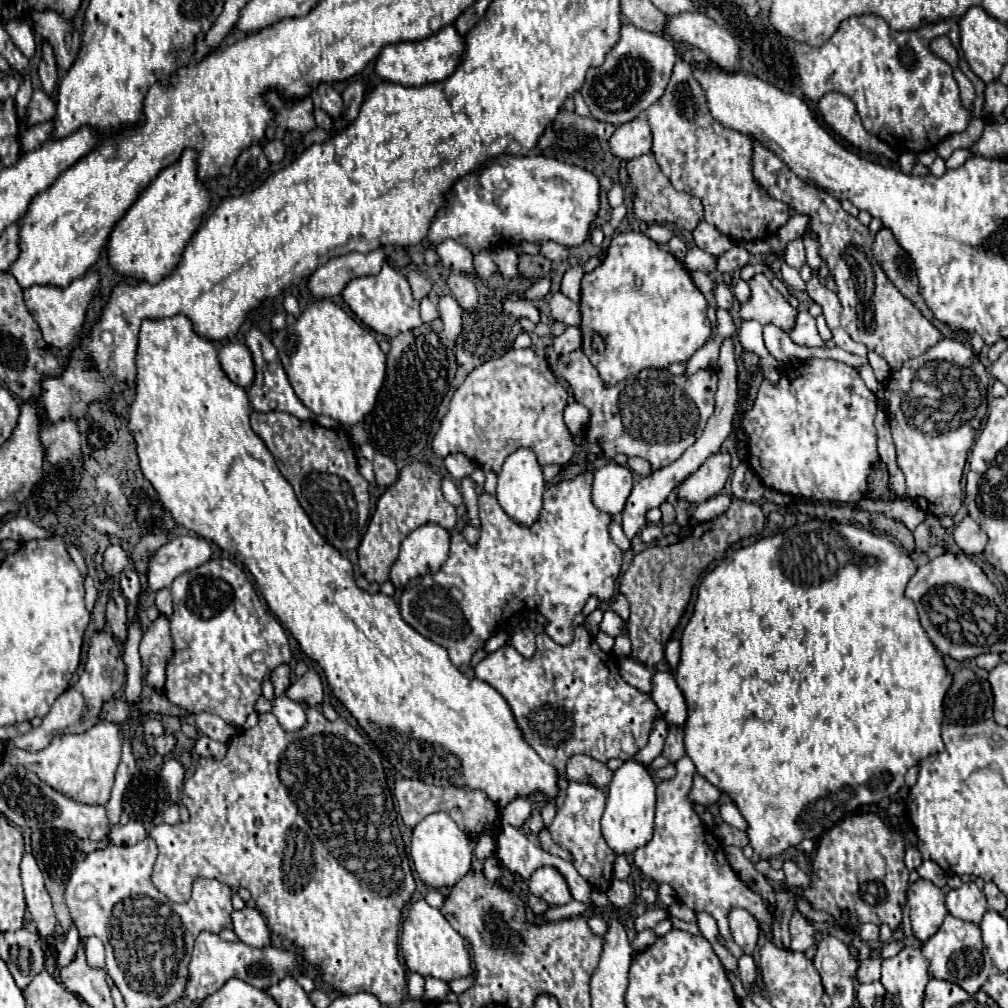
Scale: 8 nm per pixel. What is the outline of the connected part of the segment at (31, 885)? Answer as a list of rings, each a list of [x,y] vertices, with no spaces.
[[[25,854],[21,860],[21,878],[23,878],[23,888],[25,888],[25,902],[27,902],[29,918],[33,920],[41,936],[49,936],[55,930],[57,918],[51,906],[51,898],[45,890],[41,870],[31,854]]]

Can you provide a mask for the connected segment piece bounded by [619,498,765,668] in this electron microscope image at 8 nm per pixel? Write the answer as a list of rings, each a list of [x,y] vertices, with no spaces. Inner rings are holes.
[[[733,498],[727,512],[723,512],[719,518],[711,522],[699,524],[689,538],[665,548],[649,546],[643,552],[635,554],[633,562],[619,580],[619,590],[621,594],[627,596],[631,604],[627,630],[633,644],[631,650],[633,660],[639,660],[647,668],[655,668],[665,658],[665,646],[683,616],[689,598],[693,594],[693,586],[703,574],[703,570],[713,560],[719,560],[731,544],[747,536],[761,534],[763,524],[765,524],[765,514],[757,504]]]

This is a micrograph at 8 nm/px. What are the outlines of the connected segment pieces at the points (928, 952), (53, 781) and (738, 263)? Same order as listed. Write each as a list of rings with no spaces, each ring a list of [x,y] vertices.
[[[951,914],[945,916],[937,934],[933,934],[927,942],[923,942],[921,952],[929,960],[929,972],[933,978],[959,984],[969,994],[979,992],[983,988],[983,984],[989,980],[991,970],[993,970],[993,962],[989,960],[989,954],[985,952],[979,926],[957,920]]]
[[[101,720],[81,734],[53,736],[51,744],[41,752],[31,754],[17,748],[11,748],[7,752],[13,764],[23,764],[25,768],[33,770],[41,780],[45,780],[61,794],[83,804],[107,804],[113,788],[113,776],[121,760],[121,732],[117,724]]]
[[[730,249],[718,259],[717,270],[722,273],[734,272],[749,262],[750,254],[745,249]]]

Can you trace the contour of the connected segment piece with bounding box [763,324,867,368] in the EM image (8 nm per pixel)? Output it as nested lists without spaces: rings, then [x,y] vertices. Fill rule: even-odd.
[[[773,324],[763,326],[763,336],[765,336],[767,350],[781,364],[793,364],[793,362],[801,362],[801,360],[807,360],[807,358],[831,358],[831,360],[841,360],[841,362],[857,368],[857,366],[867,362],[867,358],[859,358],[855,354],[849,354],[849,352],[841,350],[839,346],[835,346],[835,348],[807,348],[807,346],[799,346],[781,328],[777,328]]]

